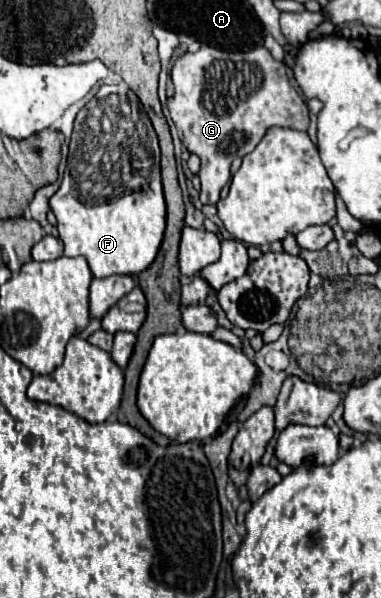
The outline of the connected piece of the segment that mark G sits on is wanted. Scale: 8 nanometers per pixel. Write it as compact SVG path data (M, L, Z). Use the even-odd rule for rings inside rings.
M202 45L196 53L184 53L176 59L172 67L172 83L174 83L174 97L168 99L170 117L178 129L180 141L186 145L190 153L196 153L202 159L200 167L200 201L216 205L220 199L220 189L230 179L230 163L234 157L248 155L258 141L266 135L270 127L288 127L296 131L308 129L308 107L290 85L286 75L286 65L276 61L266 47L256 47L252 51L222 51L210 45Z

